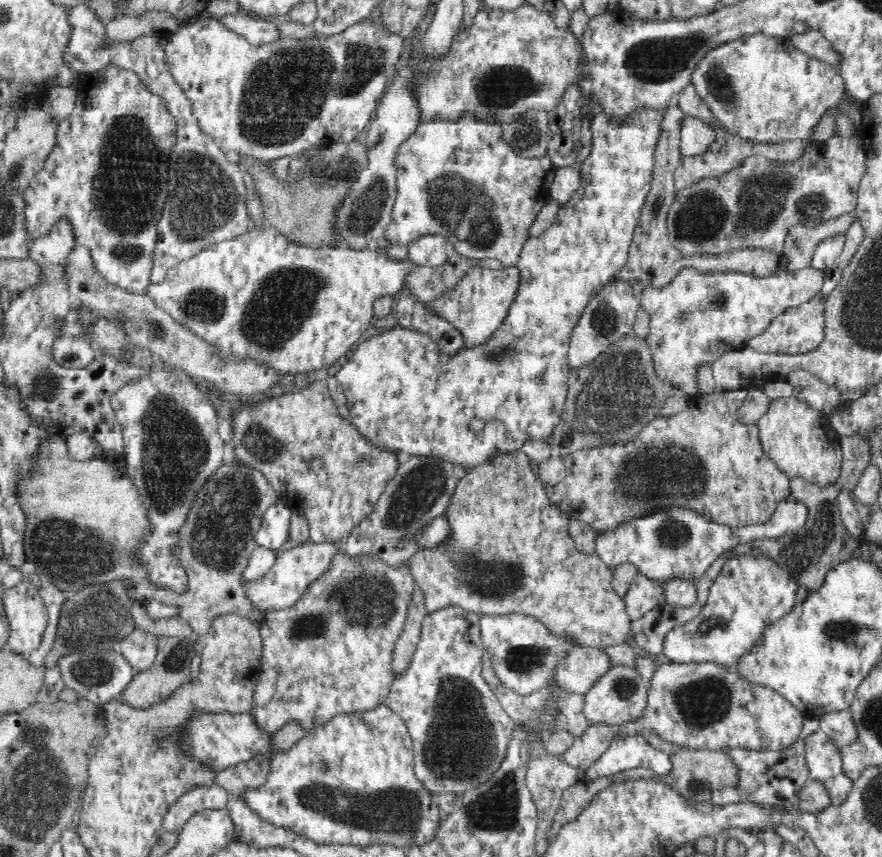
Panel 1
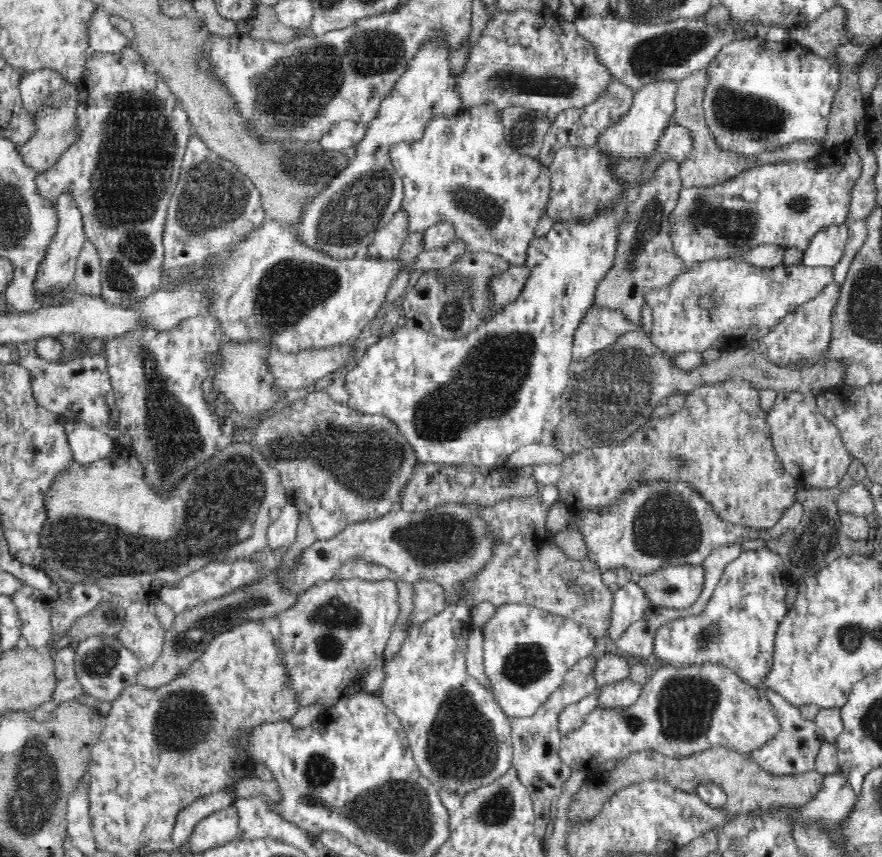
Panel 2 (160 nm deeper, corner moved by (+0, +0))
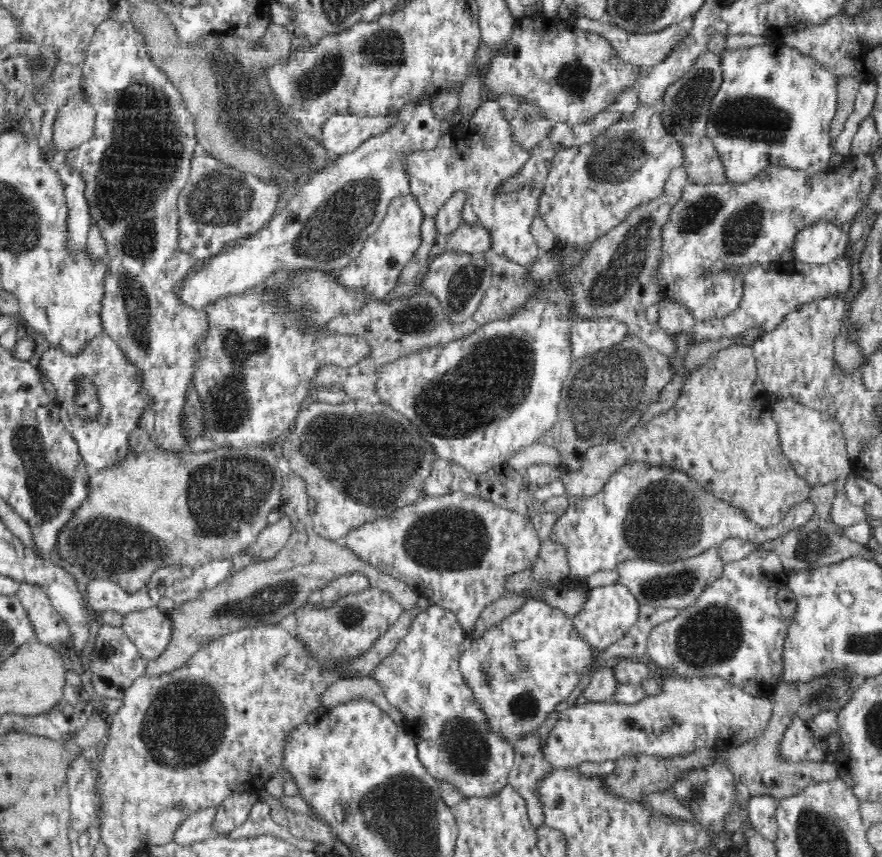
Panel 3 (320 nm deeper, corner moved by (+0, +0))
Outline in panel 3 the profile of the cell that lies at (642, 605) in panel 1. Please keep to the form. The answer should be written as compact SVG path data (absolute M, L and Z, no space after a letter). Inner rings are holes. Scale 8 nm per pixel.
M620 583L612 586L598 587L590 590L589 604L585 610L576 617L576 629L580 636L590 643L594 652L601 652L606 647L618 642L628 632L629 628L636 624L639 618L639 602L626 585Z

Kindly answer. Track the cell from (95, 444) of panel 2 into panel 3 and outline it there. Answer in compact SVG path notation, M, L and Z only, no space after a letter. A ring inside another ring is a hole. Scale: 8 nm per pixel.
M105 333L98 334L94 339L88 341L77 353L68 353L62 348L50 346L40 356L38 368L45 370L48 379L56 385L58 391L57 404L60 408L61 421L65 424L66 430L73 434L79 448L79 455L85 462L89 471L111 467L127 455L130 450L130 432L136 430L135 420L143 411L147 403L147 396L141 394L139 384L133 381L133 368L121 356L121 352ZM90 377L98 387L98 397L102 403L102 416L100 420L76 418L73 411L73 394L77 391L74 379Z

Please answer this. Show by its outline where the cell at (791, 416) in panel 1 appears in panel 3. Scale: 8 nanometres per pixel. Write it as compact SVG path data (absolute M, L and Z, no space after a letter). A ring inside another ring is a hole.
M784 396L777 397L770 406L770 413L777 424L782 454L788 459L792 470L811 487L824 486L849 476L851 460L845 436L840 424L833 416Z

